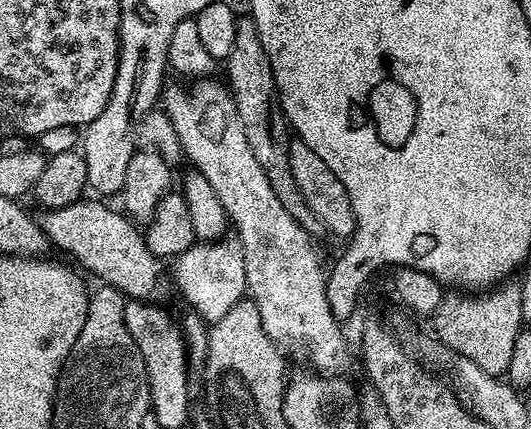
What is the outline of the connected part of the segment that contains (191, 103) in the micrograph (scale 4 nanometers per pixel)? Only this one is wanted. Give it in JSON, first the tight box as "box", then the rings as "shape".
{"box":[161,82,351,374],"shape":[[[199,82],[196,88],[186,88],[183,84],[168,83],[161,93],[161,108],[173,122],[182,146],[182,155],[191,159],[194,171],[205,174],[209,178],[209,186],[217,190],[217,198],[221,198],[221,206],[225,206],[228,221],[239,230],[237,239],[243,247],[245,258],[245,274],[247,275],[247,296],[261,310],[261,326],[265,326],[265,334],[280,349],[295,347],[301,355],[307,356],[312,369],[320,374],[343,374],[351,364],[351,352],[347,349],[347,340],[339,329],[336,313],[332,312],[327,297],[327,277],[325,267],[315,253],[312,233],[305,231],[281,206],[277,194],[273,194],[273,186],[269,186],[269,178],[265,178],[265,170],[261,170],[257,162],[257,154],[249,147],[249,138],[245,138],[245,126],[241,122],[241,114],[237,114],[235,98],[226,87],[219,84]]]}

